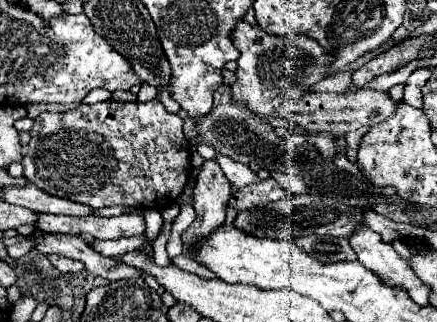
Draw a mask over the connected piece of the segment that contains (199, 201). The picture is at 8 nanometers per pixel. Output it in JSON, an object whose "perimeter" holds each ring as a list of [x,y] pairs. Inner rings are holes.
{"perimeter":[[[215,159],[205,161],[197,175],[197,185],[193,189],[197,219],[181,235],[185,241],[183,249],[197,247],[197,243],[201,243],[201,239],[205,239],[209,231],[215,231],[225,221],[225,207],[229,197],[231,183],[225,177],[223,169]]]}

